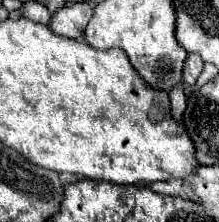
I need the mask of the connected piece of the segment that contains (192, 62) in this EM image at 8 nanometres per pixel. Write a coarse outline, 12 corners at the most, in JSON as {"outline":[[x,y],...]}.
{"outline":[[189,54],[183,66],[183,82],[193,86],[197,82],[203,60]]}

